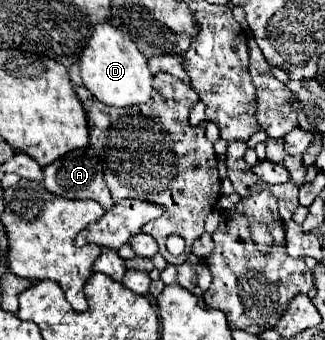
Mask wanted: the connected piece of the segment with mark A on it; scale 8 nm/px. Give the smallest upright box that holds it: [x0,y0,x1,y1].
[44,147,114,209]

